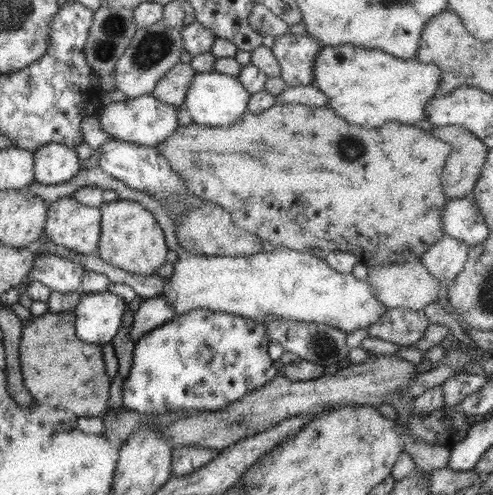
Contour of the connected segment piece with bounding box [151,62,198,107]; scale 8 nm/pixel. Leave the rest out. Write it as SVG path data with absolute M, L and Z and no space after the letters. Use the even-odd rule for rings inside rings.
M179 62L158 80L151 95L164 104L179 107L185 102L186 91L196 73L190 64Z

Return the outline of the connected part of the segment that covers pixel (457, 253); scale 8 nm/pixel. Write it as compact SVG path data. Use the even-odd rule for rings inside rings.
M444 235L420 259L426 270L447 288L464 270L468 250L468 245L464 245L462 240Z

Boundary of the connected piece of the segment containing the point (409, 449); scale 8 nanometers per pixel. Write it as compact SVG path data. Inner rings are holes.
M408 436L403 443L403 452L410 454L416 468L422 471L444 469L450 462L450 449L446 445L432 445L425 440Z

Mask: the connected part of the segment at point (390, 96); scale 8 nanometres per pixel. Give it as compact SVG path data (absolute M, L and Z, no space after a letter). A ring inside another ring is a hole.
M342 44L317 52L313 64L313 82L328 97L327 107L340 119L364 128L378 128L386 122L417 125L426 118L424 106L436 96L441 70L415 58L402 60L386 51Z

